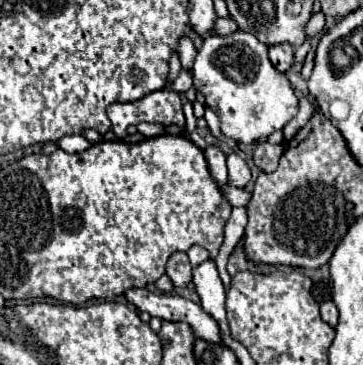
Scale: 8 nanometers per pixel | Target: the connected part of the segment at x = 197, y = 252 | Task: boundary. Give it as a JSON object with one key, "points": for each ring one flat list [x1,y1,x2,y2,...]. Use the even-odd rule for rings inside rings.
{"points":[[199,245,191,247,191,249,187,251,187,255,189,255,189,261,191,261,191,265,193,265,193,267,197,267,197,265,201,265,203,261,207,261,207,259,209,259,207,249,203,249,203,247,199,247]]}

